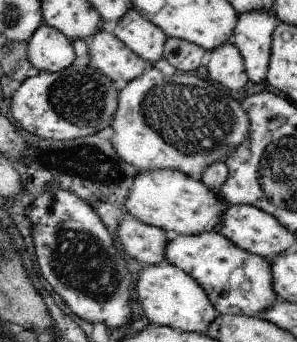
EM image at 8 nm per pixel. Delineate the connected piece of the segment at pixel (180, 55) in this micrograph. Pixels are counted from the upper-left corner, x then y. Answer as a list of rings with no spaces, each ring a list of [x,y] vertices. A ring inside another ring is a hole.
[[[169,37],[165,42],[162,57],[167,59],[178,71],[191,73],[191,71],[197,71],[197,67],[201,67],[204,55],[203,47],[185,39]]]

